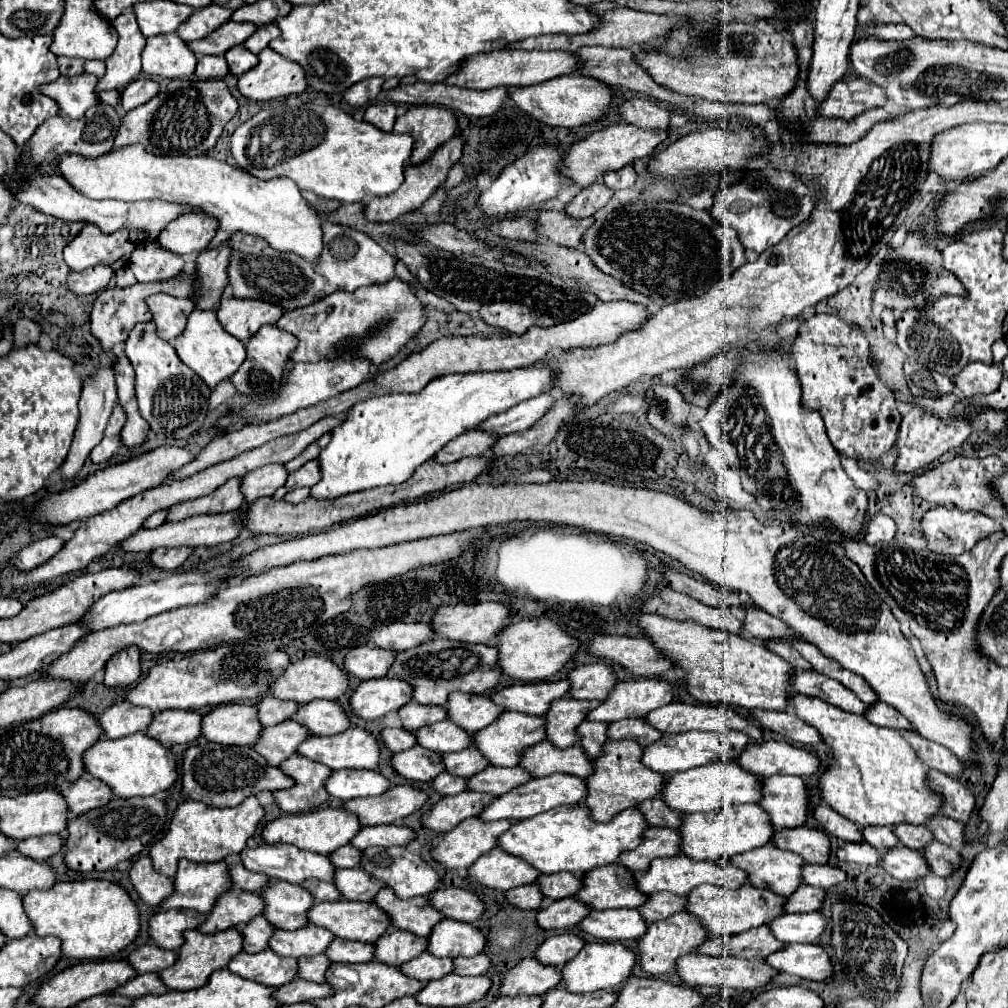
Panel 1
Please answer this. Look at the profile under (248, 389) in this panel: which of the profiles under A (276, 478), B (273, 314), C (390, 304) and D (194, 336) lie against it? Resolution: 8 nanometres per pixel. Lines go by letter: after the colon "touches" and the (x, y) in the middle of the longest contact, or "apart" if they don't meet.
A: apart
B: touches (259, 328)
C: touches (293, 336)
D: touches (241, 363)

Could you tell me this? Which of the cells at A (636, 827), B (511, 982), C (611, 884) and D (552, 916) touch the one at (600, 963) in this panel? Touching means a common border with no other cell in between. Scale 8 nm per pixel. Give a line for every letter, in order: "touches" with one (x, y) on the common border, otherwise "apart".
A: apart
B: touches (560, 977)
C: apart
D: apart

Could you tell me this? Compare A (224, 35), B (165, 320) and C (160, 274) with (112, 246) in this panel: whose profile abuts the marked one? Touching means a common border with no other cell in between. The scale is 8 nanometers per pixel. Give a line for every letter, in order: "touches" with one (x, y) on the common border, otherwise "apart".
A: apart
B: apart
C: touches (133, 251)

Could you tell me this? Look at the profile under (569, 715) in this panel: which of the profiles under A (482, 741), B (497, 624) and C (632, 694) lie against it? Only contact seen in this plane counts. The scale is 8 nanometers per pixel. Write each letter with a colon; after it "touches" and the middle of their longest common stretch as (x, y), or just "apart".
A: touches (544, 727)
B: apart
C: touches (590, 710)

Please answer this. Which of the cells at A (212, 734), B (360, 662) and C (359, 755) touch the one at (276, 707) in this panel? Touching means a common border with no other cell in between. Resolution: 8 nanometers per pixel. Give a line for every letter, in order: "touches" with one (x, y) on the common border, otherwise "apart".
A: touches (257, 716)
B: apart
C: apart

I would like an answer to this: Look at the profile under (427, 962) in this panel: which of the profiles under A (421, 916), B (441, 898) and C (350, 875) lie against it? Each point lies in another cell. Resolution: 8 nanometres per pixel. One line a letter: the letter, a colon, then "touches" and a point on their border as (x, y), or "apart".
A: apart
B: apart
C: apart

